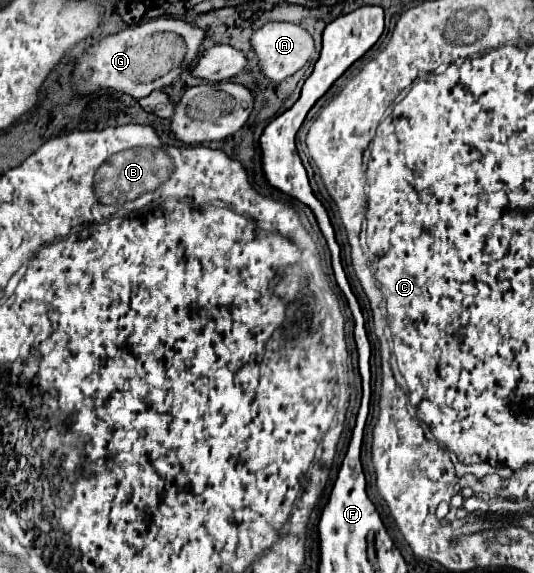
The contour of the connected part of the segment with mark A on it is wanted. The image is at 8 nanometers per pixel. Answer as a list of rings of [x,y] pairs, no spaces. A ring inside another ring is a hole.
[[[265,23],[261,29],[257,29],[251,35],[251,49],[257,53],[259,57],[259,71],[271,81],[271,83],[279,83],[285,77],[293,75],[295,71],[299,71],[313,53],[313,39],[311,35],[295,25],[295,23]]]

